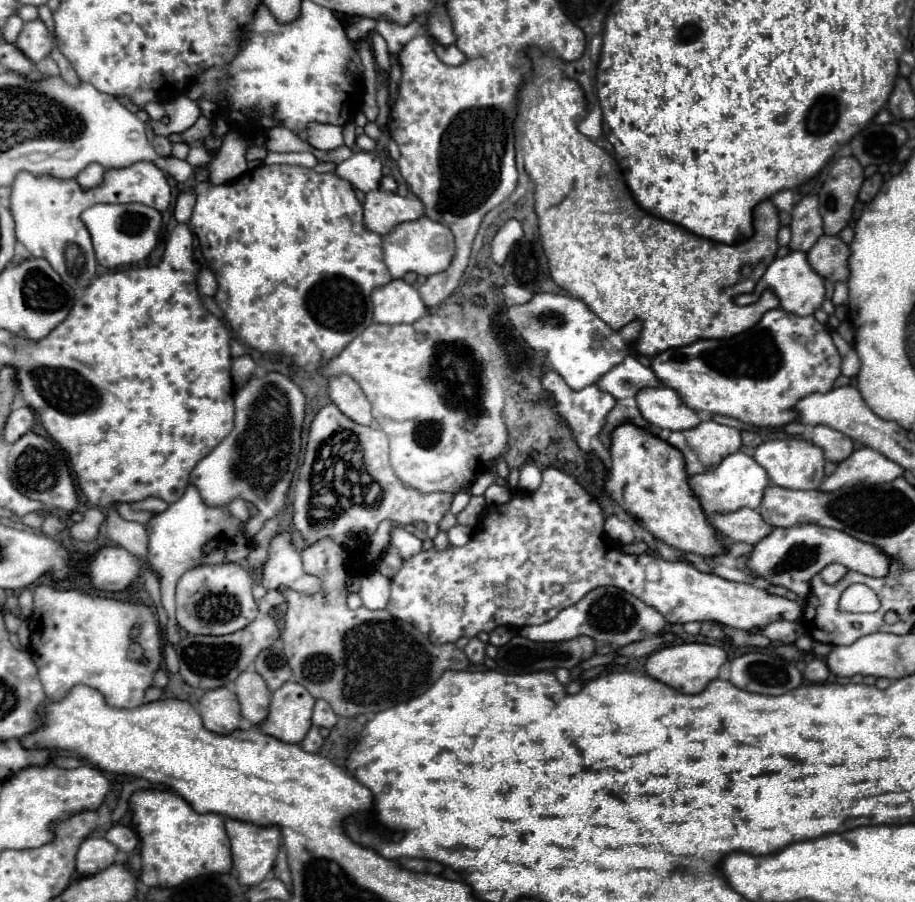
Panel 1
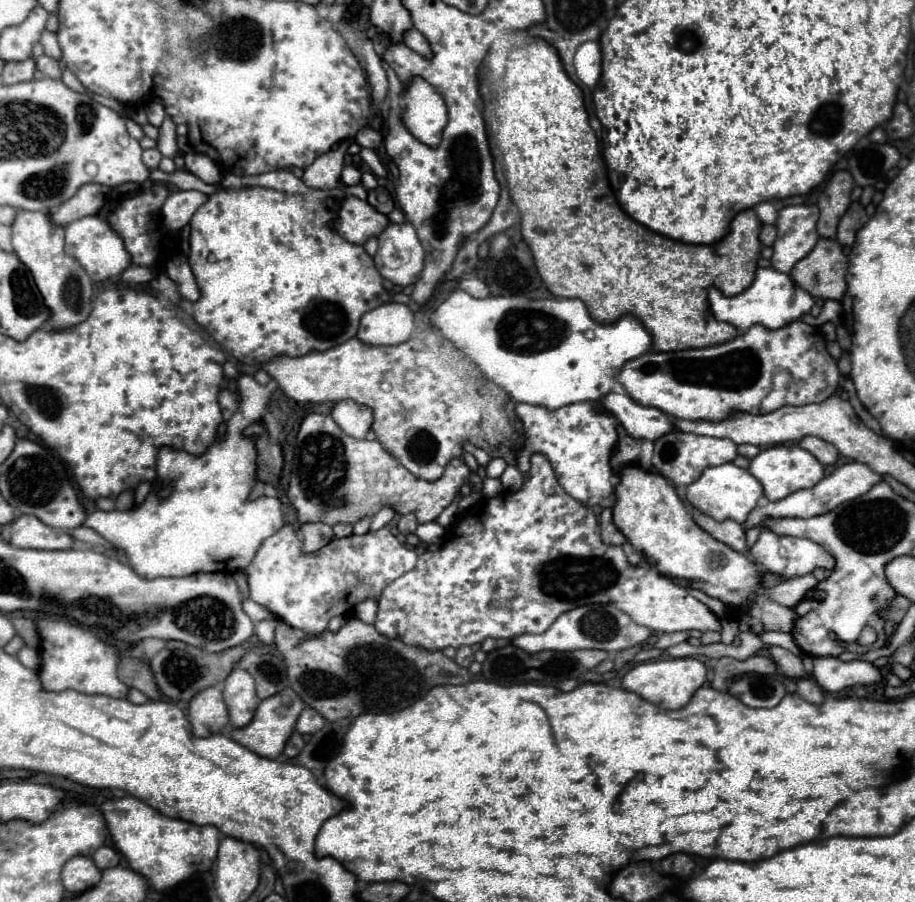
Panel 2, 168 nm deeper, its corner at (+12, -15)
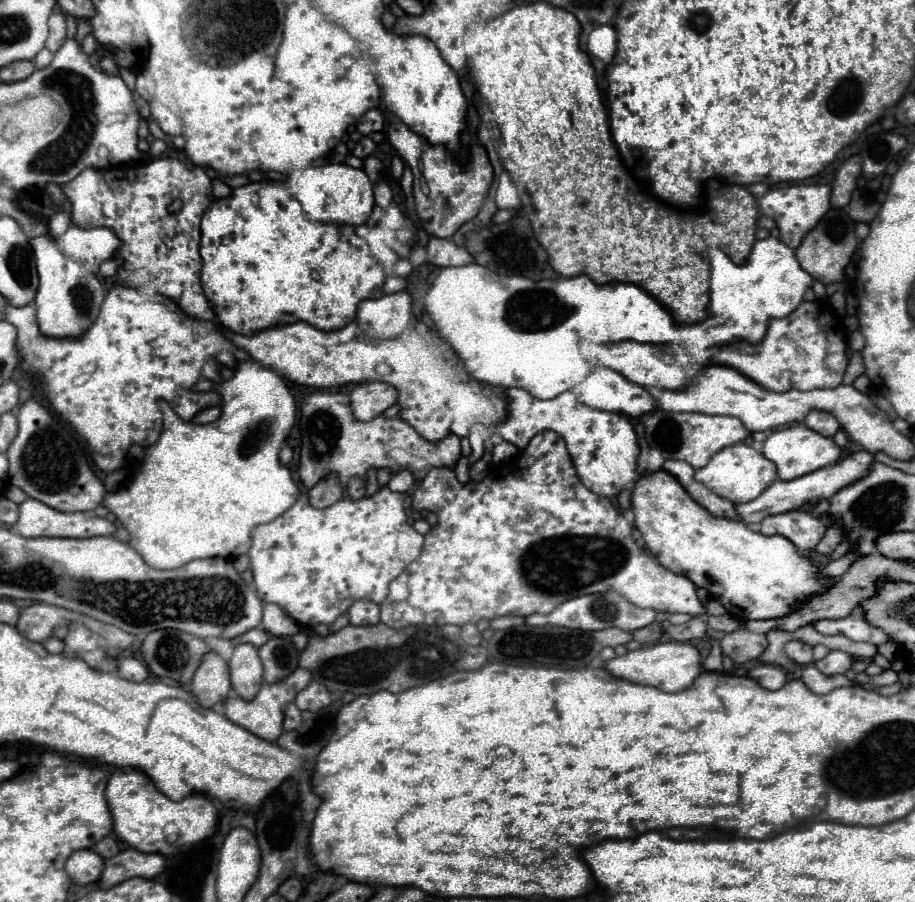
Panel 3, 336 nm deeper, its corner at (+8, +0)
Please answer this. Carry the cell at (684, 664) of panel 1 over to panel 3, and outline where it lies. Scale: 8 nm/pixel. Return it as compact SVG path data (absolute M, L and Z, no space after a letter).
M663 642L655 646L647 646L641 650L631 650L623 656L617 656L609 662L605 662L605 668L623 680L635 682L635 684L647 684L661 688L663 692L681 692L693 684L693 680L701 672L701 658L695 646L683 644L683 642Z

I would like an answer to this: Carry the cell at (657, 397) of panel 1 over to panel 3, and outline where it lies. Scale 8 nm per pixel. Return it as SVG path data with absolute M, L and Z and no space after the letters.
M595 368L579 384L575 384L571 392L585 406L607 412L621 412L631 418L653 412L655 408L653 398L645 388L625 380L625 376L613 372L611 368Z

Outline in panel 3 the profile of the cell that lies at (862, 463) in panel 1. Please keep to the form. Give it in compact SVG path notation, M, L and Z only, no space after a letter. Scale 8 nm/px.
M861 450L861 452L855 452L847 458L843 458L841 462L829 466L829 468L819 468L817 472L811 472L809 476L801 476L797 480L775 480L759 498L751 500L751 502L745 502L745 504L737 504L735 510L739 514L739 518L743 522L761 522L763 518L767 516L773 516L773 514L783 514L783 512L789 512L789 510L797 510L805 504L817 504L821 500L827 500L829 496L837 494L841 488L861 480L861 476L867 476L869 474L869 464L873 462L873 454Z

